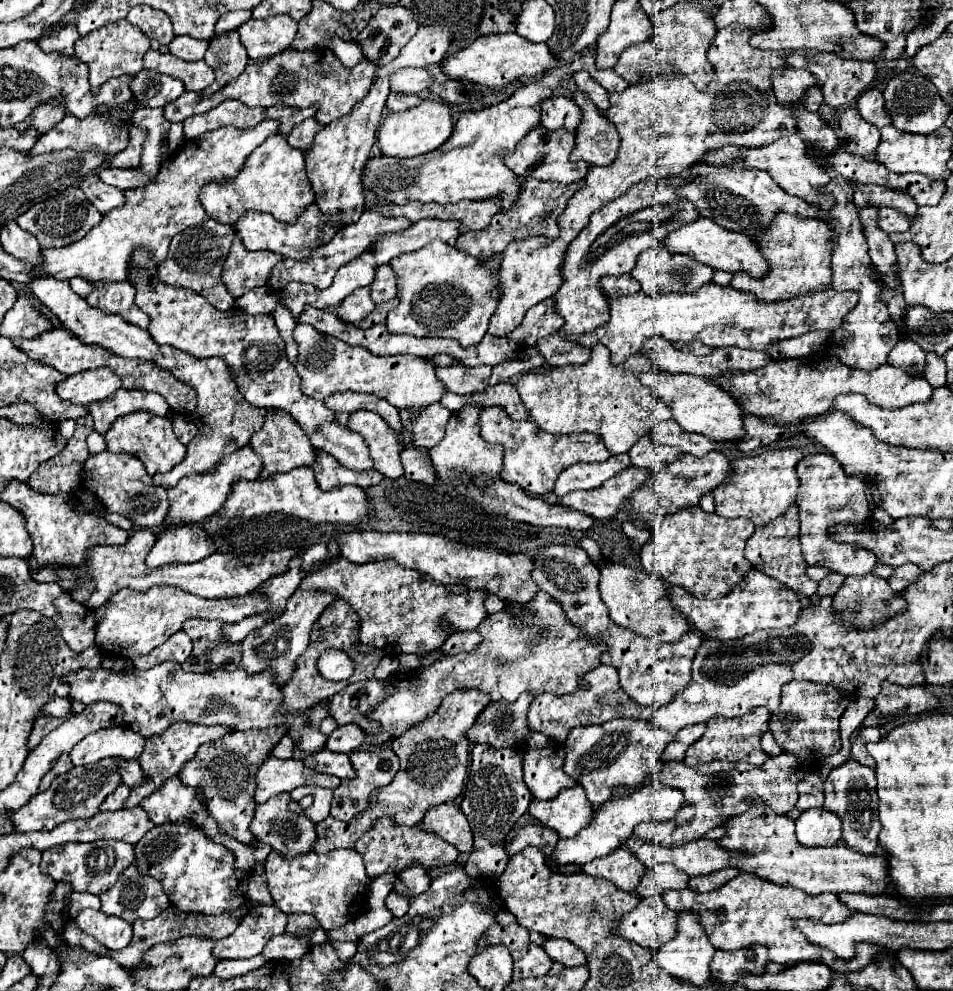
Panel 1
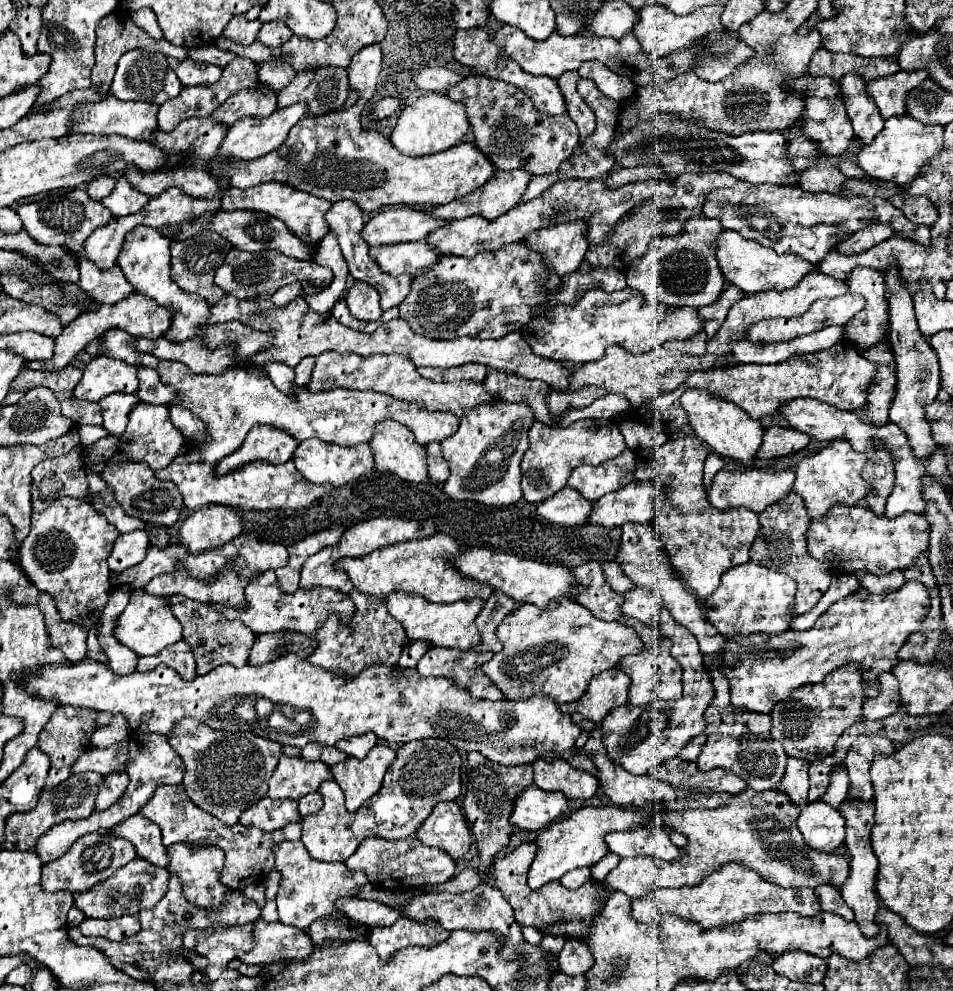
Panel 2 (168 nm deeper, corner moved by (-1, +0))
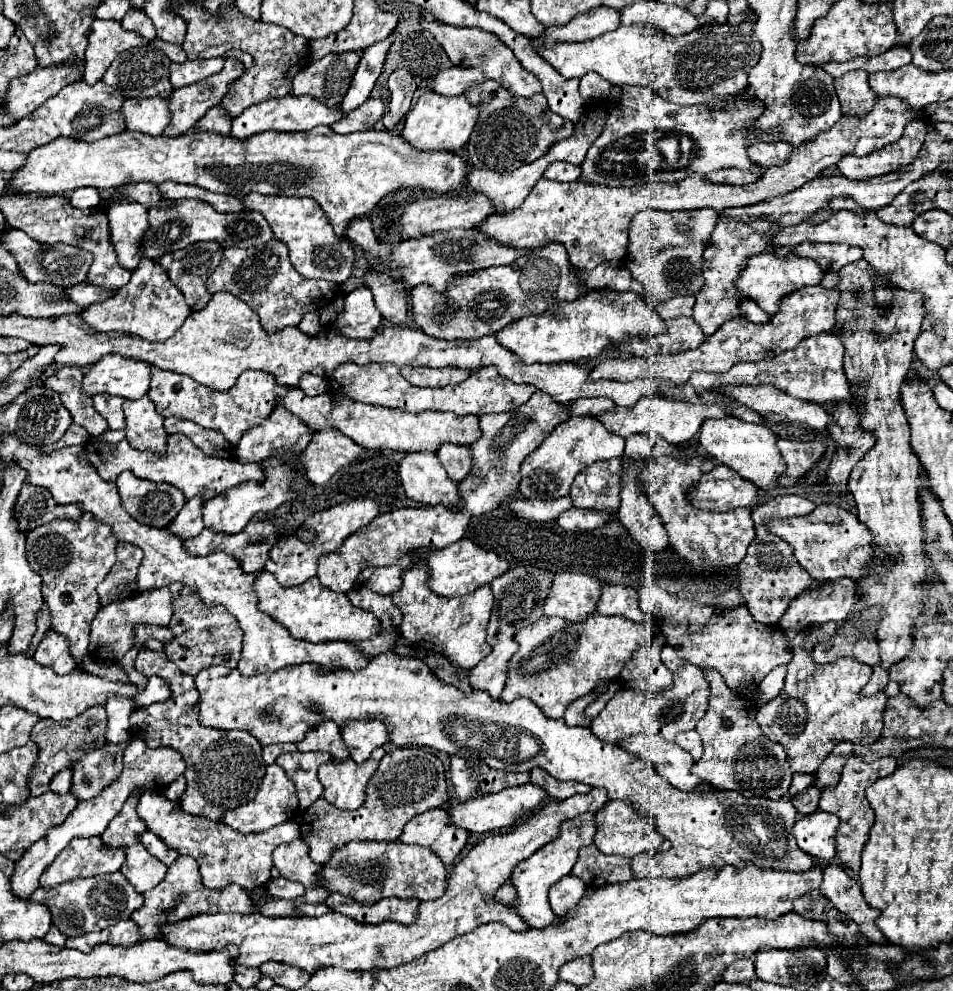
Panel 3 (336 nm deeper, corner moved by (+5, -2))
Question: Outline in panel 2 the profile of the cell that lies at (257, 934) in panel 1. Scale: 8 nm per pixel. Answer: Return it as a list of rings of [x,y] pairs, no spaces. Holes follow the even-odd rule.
[[[265,920],[255,922],[255,950],[241,954],[241,962],[269,966],[275,962],[305,962],[313,952],[313,944],[303,930],[285,926],[281,922],[267,924]]]

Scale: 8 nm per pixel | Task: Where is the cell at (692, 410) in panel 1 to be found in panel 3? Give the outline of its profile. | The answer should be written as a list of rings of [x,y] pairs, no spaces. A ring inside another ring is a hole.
[[[727,416],[721,420],[705,420],[699,430],[699,444],[705,454],[733,468],[741,478],[751,480],[755,486],[763,490],[777,486],[777,476],[785,472],[785,464],[781,454],[777,452],[775,442],[777,436],[771,428],[767,428],[767,424],[751,424],[735,416]]]

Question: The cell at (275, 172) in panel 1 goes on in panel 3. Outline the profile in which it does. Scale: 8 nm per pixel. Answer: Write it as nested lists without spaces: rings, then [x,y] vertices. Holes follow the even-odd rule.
[[[255,192],[243,196],[241,200],[247,210],[261,212],[267,218],[275,238],[289,248],[291,264],[299,274],[307,278],[331,280],[335,284],[341,284],[349,278],[355,260],[353,248],[349,246],[347,240],[339,240],[333,236],[333,228],[327,216],[323,216],[321,206],[315,204],[315,200],[287,198],[287,196],[261,196]]]

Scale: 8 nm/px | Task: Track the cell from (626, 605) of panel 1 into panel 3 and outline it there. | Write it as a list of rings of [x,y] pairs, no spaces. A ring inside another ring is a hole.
[[[665,646],[661,658],[667,660],[667,668],[673,672],[673,686],[663,692],[663,696],[651,696],[651,694],[639,694],[631,690],[619,690],[607,706],[601,710],[601,714],[591,722],[591,730],[597,738],[609,742],[609,744],[619,744],[619,740],[641,734],[641,732],[651,732],[663,736],[665,740],[675,740],[679,732],[693,730],[699,722],[699,718],[707,710],[707,700],[709,700],[709,684],[701,672],[701,668],[689,664],[687,660],[679,658],[679,648],[677,646]]]

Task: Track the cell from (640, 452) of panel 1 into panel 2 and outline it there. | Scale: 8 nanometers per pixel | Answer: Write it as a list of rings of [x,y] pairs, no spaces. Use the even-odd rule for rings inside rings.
[[[677,436],[657,450],[637,452],[637,480],[651,480],[665,488],[665,506],[657,508],[655,524],[667,548],[673,570],[699,596],[707,598],[719,586],[725,570],[749,562],[749,548],[759,534],[757,514],[751,510],[713,510],[703,488],[703,464],[709,448],[697,436]]]

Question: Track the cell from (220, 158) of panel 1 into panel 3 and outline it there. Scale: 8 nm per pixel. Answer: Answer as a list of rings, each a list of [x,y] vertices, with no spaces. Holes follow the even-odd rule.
[[[283,96],[283,98],[275,98],[275,100],[265,100],[263,104],[251,106],[247,108],[241,116],[233,118],[233,128],[231,128],[231,136],[235,140],[247,140],[255,134],[261,132],[307,132],[319,124],[327,124],[331,126],[333,122],[341,120],[343,114],[339,110],[339,106],[335,108],[327,108],[325,104],[317,102],[311,96]]]

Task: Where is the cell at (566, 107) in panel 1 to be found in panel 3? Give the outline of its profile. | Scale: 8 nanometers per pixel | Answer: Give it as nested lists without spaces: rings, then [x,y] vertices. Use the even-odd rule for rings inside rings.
[[[421,20],[421,26],[425,30],[429,30],[439,40],[439,44],[445,48],[453,66],[479,68],[479,70],[483,70],[485,78],[491,78],[491,80],[499,82],[503,88],[507,88],[515,96],[531,98],[533,94],[541,92],[541,84],[535,78],[535,74],[527,72],[521,66],[521,62],[515,58],[513,50],[507,48],[495,34],[485,32],[481,28],[455,28],[455,26],[447,26],[447,24],[429,24],[425,20]]]

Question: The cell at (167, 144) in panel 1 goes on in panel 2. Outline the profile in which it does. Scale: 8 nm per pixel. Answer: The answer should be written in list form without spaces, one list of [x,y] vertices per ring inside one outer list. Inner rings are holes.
[[[101,176],[101,178],[95,178],[93,182],[89,182],[87,188],[85,188],[85,192],[93,200],[103,200],[115,188],[115,182],[117,180],[113,176]]]

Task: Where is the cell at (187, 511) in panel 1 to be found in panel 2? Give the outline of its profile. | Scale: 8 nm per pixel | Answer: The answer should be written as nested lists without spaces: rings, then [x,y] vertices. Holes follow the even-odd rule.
[[[253,426],[241,448],[219,462],[217,474],[223,476],[253,460],[269,460],[273,464],[283,464],[293,458],[293,450],[297,446],[299,442],[293,440],[291,434],[285,434],[275,426]]]

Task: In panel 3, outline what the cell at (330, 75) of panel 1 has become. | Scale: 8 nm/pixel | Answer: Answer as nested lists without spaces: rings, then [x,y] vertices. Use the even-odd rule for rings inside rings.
[[[225,56],[225,68],[209,78],[203,78],[197,84],[175,90],[169,96],[169,112],[171,122],[163,130],[163,136],[181,136],[187,132],[197,120],[205,116],[205,112],[221,102],[231,84],[239,80],[243,74],[243,64],[237,58]]]

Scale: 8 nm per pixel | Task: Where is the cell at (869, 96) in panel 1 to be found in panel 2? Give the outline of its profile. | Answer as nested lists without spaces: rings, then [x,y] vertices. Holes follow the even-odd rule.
[[[915,70],[915,72],[897,72],[891,76],[875,78],[873,82],[867,82],[867,92],[875,100],[881,116],[887,120],[891,116],[903,116],[907,114],[907,102],[905,96],[909,90],[921,86],[925,78],[931,78],[927,70]]]

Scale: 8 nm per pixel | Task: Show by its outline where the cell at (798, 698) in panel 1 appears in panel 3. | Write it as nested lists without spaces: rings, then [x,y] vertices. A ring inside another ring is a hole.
[[[827,622],[827,626],[821,630],[805,630],[795,638],[793,660],[787,664],[789,670],[785,676],[783,692],[757,710],[757,722],[765,736],[785,748],[791,772],[815,774],[819,764],[831,754],[837,742],[849,740],[857,744],[871,744],[877,740],[883,728],[887,694],[861,694],[863,686],[873,676],[871,666],[851,658],[815,664],[809,656],[813,642],[819,642],[825,636],[831,636],[831,622]],[[813,668],[817,668],[817,674]]]

